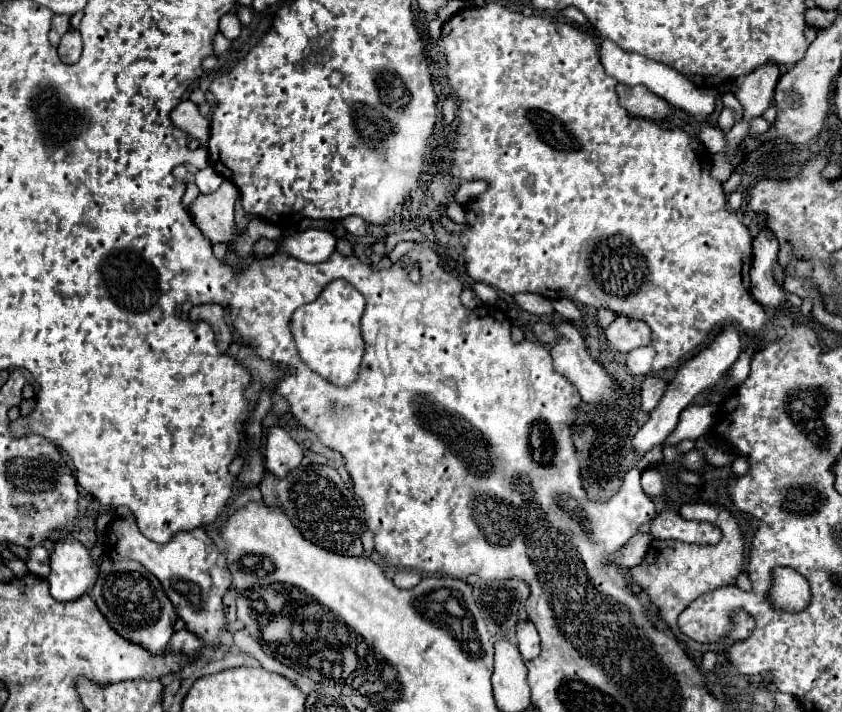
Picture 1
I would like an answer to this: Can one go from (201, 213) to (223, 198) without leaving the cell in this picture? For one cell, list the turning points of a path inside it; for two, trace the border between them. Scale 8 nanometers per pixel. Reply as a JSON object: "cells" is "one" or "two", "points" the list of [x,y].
{"cells":"one","points":[[213,206]]}

